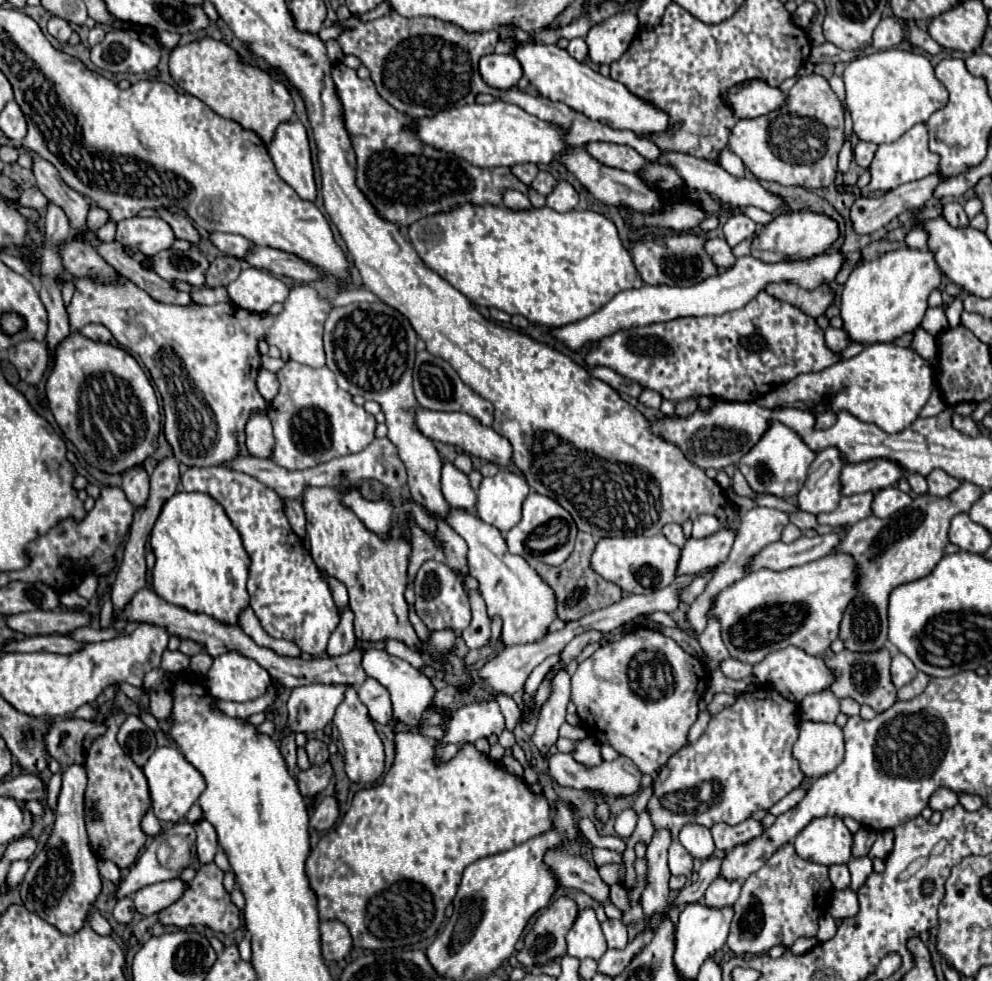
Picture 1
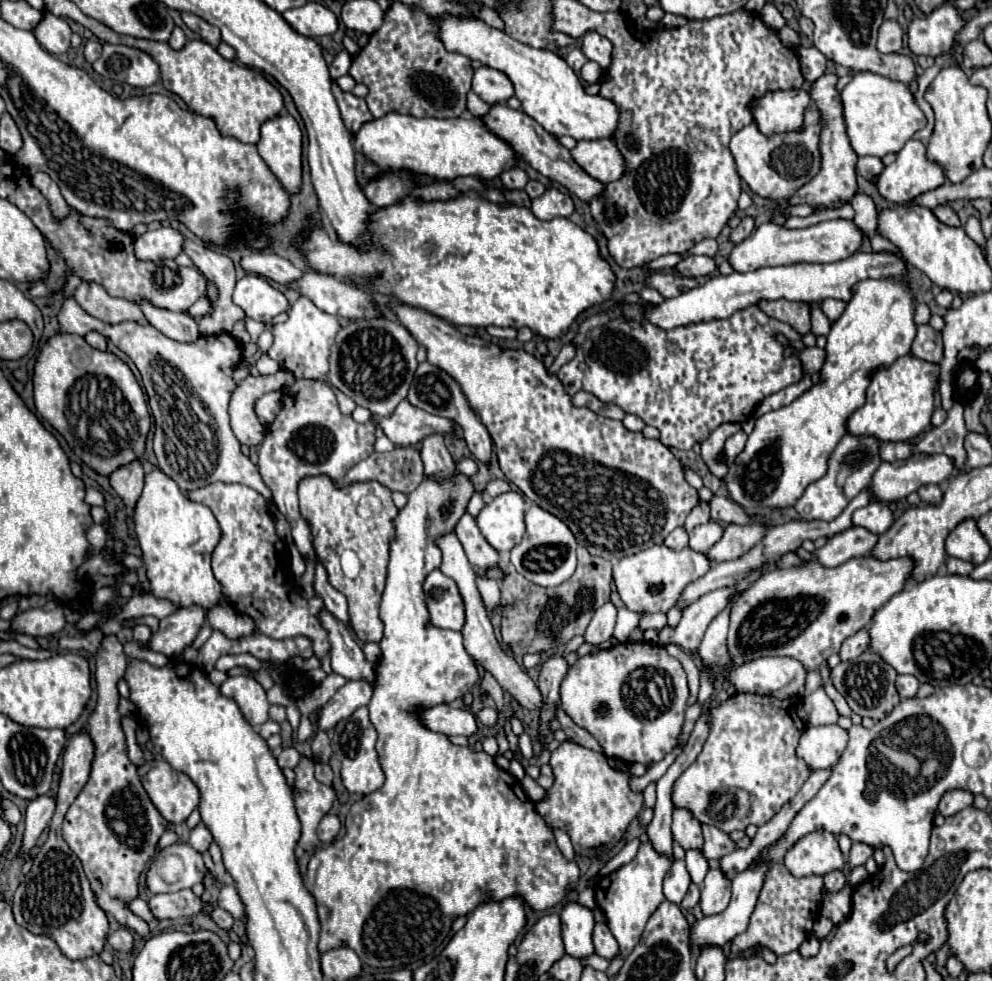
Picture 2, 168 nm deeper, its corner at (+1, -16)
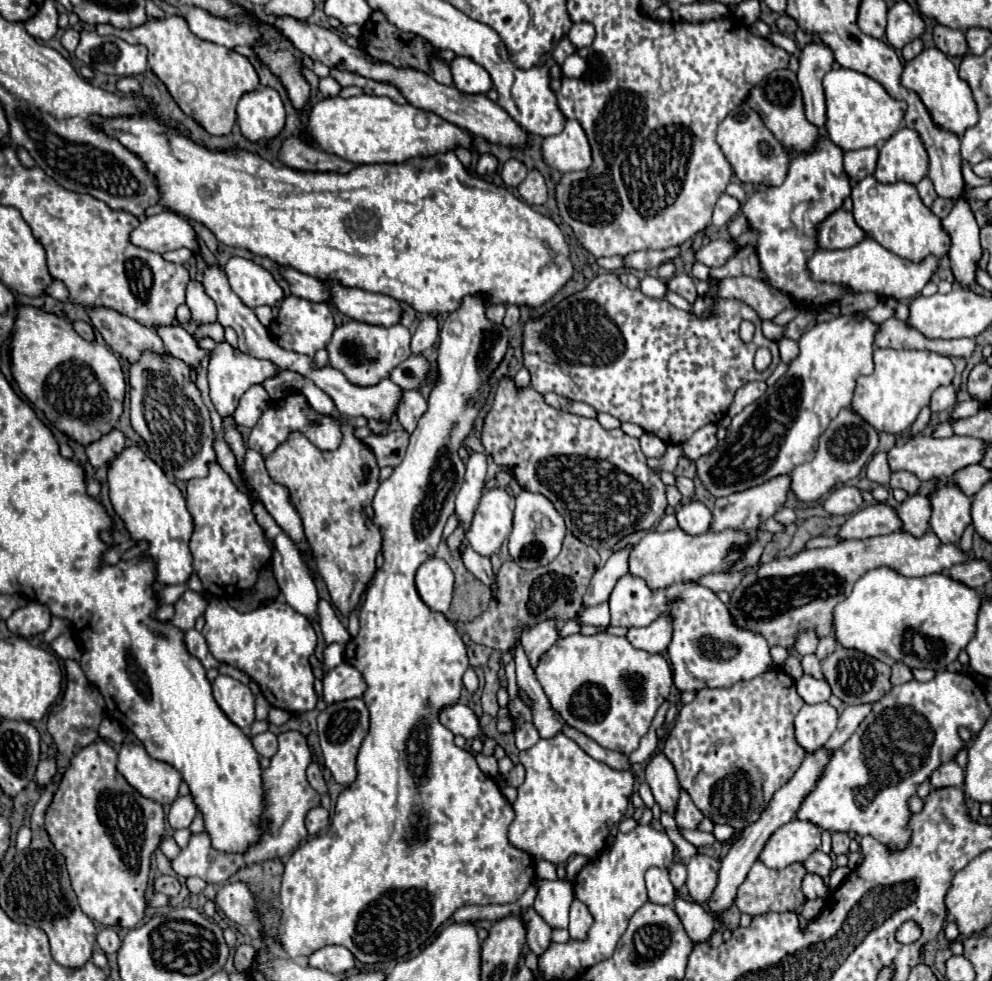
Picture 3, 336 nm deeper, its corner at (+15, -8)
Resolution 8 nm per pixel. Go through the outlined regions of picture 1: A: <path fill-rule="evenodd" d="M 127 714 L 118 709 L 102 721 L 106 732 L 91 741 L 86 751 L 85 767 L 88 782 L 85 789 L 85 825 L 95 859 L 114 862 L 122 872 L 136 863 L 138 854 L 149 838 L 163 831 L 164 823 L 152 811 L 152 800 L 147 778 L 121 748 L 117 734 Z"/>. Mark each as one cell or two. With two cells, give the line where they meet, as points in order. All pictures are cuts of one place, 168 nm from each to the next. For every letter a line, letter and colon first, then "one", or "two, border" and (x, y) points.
A: two, border (151, 811), (149, 810), (140, 821), (140, 827), (148, 838)

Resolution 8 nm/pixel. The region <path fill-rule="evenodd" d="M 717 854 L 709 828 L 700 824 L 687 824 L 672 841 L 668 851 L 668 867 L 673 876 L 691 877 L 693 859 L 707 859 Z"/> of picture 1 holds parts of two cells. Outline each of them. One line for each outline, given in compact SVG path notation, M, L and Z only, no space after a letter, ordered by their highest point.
M700 824L683 826L676 839L679 839L680 844L687 849L693 858L704 860L717 854L710 829Z
M674 839L668 851L668 867L673 876L691 877L693 871L693 856L680 844L679 839Z

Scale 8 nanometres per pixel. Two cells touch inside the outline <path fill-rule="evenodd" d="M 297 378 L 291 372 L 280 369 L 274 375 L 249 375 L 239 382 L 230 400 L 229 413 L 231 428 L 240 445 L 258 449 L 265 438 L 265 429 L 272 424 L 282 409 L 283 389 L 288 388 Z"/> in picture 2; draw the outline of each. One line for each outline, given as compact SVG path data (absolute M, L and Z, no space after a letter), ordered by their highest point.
M280 369L274 375L249 375L239 382L230 400L231 428L240 445L258 449L265 438L265 429L254 411L255 401L272 391L283 391L297 378L291 372Z
M272 391L255 401L254 411L261 424L267 428L282 409L283 391Z

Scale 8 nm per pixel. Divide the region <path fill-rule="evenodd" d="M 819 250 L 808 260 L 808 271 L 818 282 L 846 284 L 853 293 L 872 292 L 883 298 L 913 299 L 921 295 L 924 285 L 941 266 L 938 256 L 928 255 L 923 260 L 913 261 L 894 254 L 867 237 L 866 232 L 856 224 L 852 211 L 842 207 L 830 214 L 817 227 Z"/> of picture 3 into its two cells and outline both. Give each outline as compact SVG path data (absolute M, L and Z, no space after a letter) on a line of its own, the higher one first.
M842 207L817 227L817 242L823 250L852 248L866 237L866 232L856 224L852 211Z
M866 237L852 248L819 249L808 260L807 265L811 277L818 282L846 284L853 293L872 292L883 298L900 301L921 295L924 285L941 266L941 259L938 256L928 255L920 261L908 260L884 248L877 240Z

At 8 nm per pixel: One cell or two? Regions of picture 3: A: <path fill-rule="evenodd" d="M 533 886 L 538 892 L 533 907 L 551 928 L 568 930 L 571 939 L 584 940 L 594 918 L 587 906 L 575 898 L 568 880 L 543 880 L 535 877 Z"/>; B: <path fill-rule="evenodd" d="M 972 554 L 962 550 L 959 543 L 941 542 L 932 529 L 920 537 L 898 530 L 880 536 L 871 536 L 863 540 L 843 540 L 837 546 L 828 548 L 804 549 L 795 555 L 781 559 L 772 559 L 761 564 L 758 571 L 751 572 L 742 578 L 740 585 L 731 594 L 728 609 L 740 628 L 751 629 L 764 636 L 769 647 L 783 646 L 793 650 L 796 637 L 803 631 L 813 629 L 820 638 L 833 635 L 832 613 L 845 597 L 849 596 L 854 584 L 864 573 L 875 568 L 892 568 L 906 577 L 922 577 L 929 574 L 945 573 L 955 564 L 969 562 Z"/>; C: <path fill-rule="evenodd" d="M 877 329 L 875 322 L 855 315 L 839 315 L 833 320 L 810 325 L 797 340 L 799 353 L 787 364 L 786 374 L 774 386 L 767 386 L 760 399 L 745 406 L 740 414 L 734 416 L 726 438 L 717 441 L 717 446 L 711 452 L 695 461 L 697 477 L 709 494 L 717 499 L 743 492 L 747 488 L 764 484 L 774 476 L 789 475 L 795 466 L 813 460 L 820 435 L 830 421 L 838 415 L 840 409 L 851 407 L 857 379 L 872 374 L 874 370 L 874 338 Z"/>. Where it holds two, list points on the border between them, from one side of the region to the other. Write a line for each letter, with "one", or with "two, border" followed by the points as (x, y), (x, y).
A: two, border (574, 897), (568, 909), (567, 928)
B: one
C: one

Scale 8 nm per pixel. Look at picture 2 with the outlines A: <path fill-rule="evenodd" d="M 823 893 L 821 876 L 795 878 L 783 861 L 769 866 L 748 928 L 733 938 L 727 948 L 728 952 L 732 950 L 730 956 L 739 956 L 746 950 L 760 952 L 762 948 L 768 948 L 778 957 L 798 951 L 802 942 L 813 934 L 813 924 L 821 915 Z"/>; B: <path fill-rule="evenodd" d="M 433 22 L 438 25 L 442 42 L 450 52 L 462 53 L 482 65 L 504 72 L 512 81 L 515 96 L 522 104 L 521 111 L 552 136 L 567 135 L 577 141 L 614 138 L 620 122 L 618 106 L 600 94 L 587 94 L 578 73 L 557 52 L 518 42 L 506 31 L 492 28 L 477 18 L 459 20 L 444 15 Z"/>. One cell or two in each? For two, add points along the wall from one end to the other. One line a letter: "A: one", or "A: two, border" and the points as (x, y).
A: one
B: one

